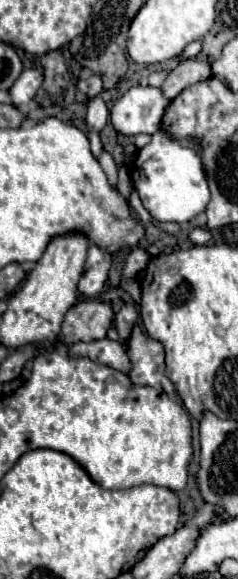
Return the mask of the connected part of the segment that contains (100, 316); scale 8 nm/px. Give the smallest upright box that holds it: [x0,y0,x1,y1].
[61,300,113,342]

